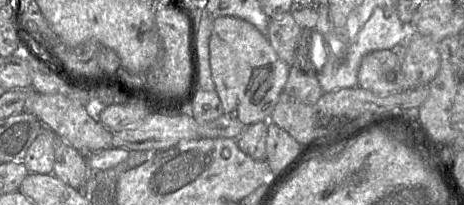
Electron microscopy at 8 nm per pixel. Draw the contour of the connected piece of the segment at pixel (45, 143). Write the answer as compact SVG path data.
M45 129L35 138L23 160L29 173L52 174L55 163L54 135Z

